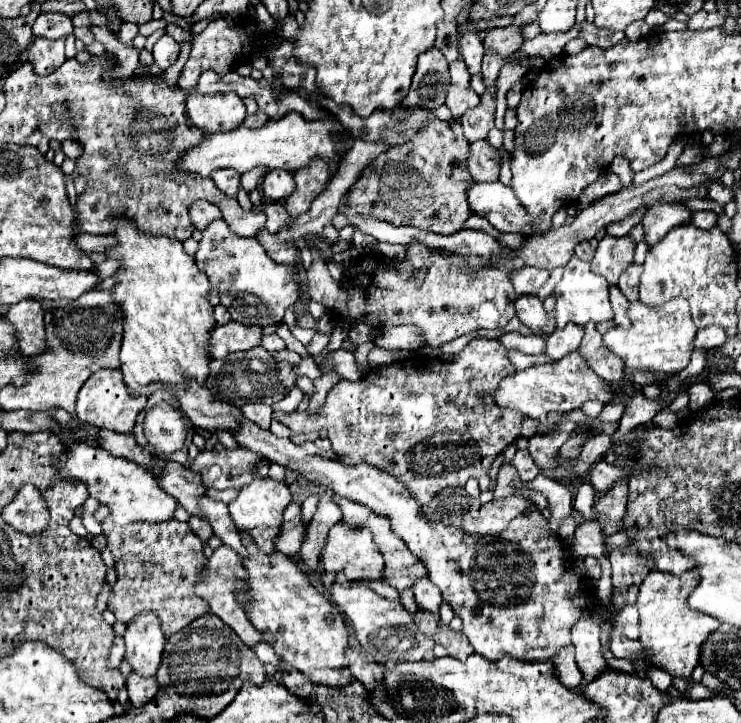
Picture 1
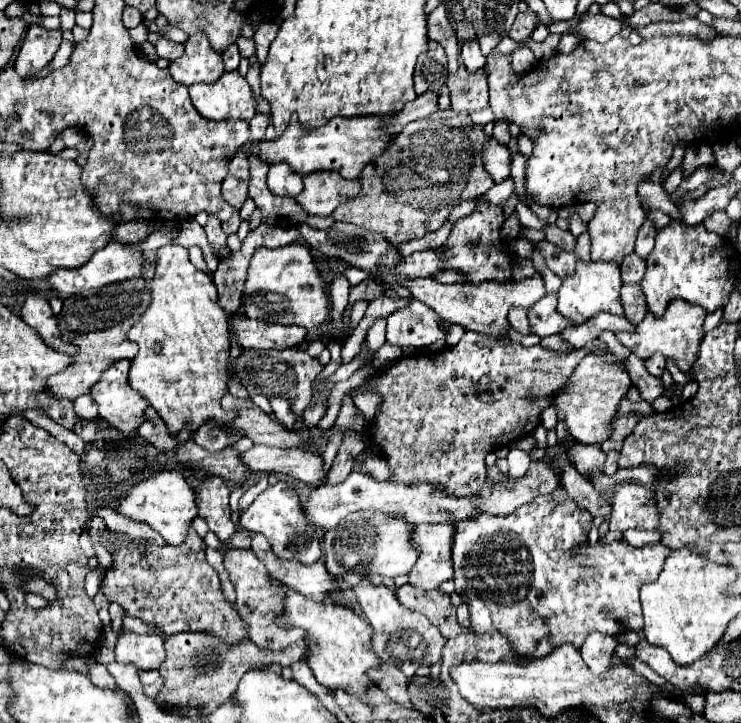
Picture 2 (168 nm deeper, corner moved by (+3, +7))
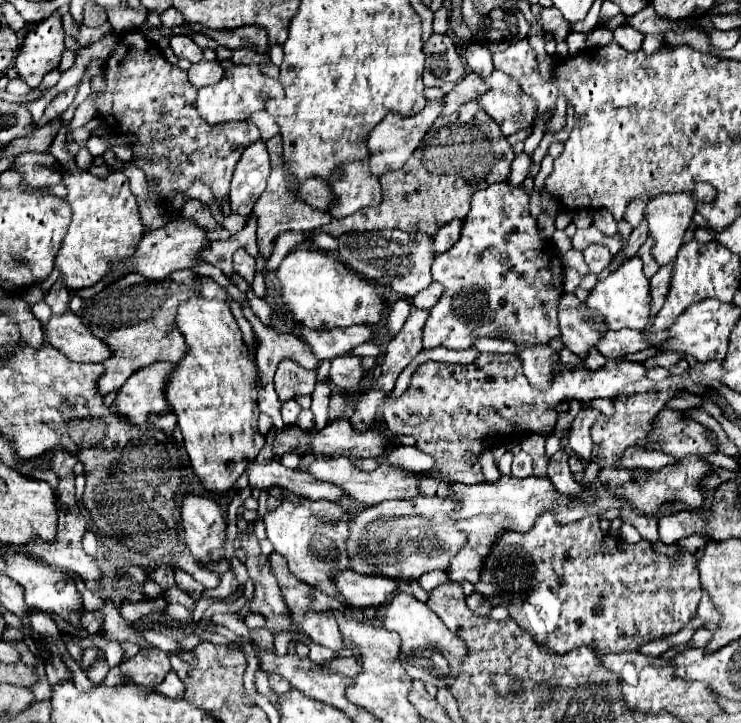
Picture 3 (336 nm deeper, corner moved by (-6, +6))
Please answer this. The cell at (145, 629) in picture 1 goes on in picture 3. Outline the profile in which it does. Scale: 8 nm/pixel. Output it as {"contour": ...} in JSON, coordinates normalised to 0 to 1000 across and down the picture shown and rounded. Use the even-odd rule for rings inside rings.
{"contour":[[[200,896],[200,899],[189,899],[178,910],[170,910],[162,918],[162,924],[170,935],[175,935],[175,943],[208,952],[229,929],[229,916],[224,902],[213,896]]]}

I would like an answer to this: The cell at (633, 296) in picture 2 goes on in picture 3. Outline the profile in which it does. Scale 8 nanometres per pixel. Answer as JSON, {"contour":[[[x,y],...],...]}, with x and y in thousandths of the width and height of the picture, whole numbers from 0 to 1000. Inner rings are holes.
{"contour":[[[907,362],[899,368],[891,368],[891,373],[877,387],[877,443],[874,443],[872,456],[877,456],[880,443],[885,440],[885,434],[891,432],[891,426],[896,420],[896,412],[899,412],[901,396],[904,396],[904,376],[907,376]]]}

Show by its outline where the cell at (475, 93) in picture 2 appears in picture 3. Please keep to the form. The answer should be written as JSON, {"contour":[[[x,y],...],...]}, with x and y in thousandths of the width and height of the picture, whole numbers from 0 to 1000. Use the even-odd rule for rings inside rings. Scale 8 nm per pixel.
{"contour":[[[669,97],[656,108],[656,116],[659,124],[645,130],[640,141],[645,141],[645,147],[675,174],[680,188],[718,174],[723,144],[713,133],[704,133],[699,113]]]}

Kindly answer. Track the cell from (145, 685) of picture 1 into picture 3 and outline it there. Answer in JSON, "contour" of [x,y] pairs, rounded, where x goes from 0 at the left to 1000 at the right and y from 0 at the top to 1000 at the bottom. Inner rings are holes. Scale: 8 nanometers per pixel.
{"contour":[[[229,927],[224,932],[224,938],[219,941],[219,946],[213,946],[213,952],[208,952],[208,954],[227,963],[227,965],[246,965],[248,963],[248,946],[243,943],[243,938],[235,927]]]}

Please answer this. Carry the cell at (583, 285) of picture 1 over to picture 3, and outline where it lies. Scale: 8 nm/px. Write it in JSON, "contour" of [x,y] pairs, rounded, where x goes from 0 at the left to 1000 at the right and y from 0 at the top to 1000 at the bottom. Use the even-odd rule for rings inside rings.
{"contour":[[[861,354],[845,360],[831,376],[826,376],[818,387],[807,390],[794,412],[791,412],[791,423],[796,429],[804,429],[815,437],[818,448],[823,451],[823,456],[834,456],[834,454],[853,454],[853,456],[869,456],[872,443],[877,437],[877,396],[874,396],[874,385],[866,376],[866,360]]]}

